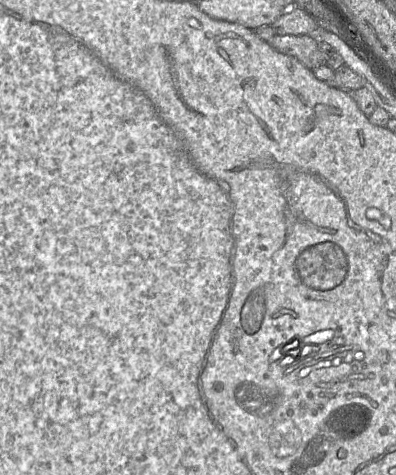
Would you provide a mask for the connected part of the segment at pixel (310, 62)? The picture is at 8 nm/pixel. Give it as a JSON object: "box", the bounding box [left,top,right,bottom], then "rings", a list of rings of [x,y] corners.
{"box":[265,35,327,69],"rings":[[[275,35],[265,42],[278,52],[293,56],[309,69],[327,66],[327,55],[318,49],[318,41],[310,35]]]}

